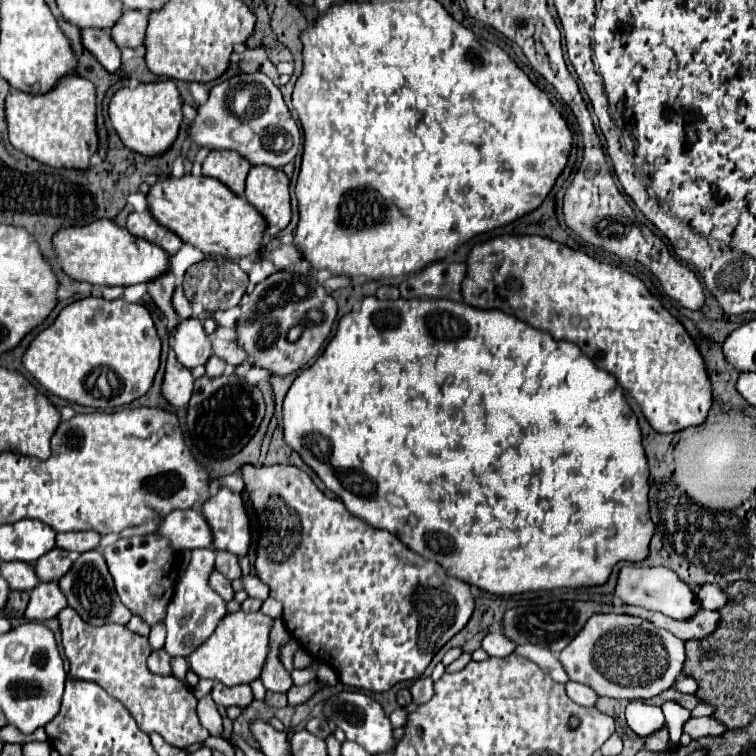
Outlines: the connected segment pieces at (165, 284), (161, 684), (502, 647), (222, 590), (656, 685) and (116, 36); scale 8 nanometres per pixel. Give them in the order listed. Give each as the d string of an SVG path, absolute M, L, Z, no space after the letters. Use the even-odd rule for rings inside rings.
M168 271L166 275L158 277L158 281L150 281L148 283L148 293L154 299L154 303L160 307L160 311L164 311L166 319L168 319L168 333L172 335L176 325L178 325L178 315L172 307L172 293L174 293L174 275Z
M66 607L58 615L58 621L62 627L64 653L70 661L70 679L74 675L76 679L88 679L98 683L108 695L124 703L124 707L132 713L142 731L156 731L164 737L166 743L174 747L188 747L192 743L204 741L210 735L198 721L194 693L190 693L174 675L164 679L150 673L146 659L152 649L146 637L140 637L128 631L124 625L116 623L92 627L84 623L80 615L70 607Z
M490 631L484 641L482 641L482 649L490 655L490 657L506 657L512 655L516 649L516 643L512 643L510 639L506 639L506 635L502 631Z
M214 571L212 577L210 577L210 585L214 587L214 591L216 591L224 601L232 601L232 599L234 599L234 591L232 591L232 587L230 587L230 581L228 581L222 573Z
M592 615L582 631L568 643L560 653L560 661L570 681L592 687L600 697L646 701L658 693L670 689L682 665L686 661L684 641L674 637L670 631L652 625L632 615ZM598 641L598 669L594 665L594 647Z
M124 9L124 15L120 17L120 23L116 23L116 27L112 27L112 31L110 31L114 43L120 49L124 49L124 47L136 49L136 47L144 45L148 15L150 15L148 11Z

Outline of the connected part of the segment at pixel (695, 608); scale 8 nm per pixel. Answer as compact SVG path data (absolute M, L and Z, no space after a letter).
M622 567L616 585L616 595L628 605L638 605L648 611L660 611L672 619L690 619L700 611L696 591L668 567Z

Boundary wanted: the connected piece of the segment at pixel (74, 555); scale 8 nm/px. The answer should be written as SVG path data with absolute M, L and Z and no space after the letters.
M80 531L80 533L58 533L56 547L66 549L68 557L76 560L84 551L92 551L100 545L100 535L94 531Z

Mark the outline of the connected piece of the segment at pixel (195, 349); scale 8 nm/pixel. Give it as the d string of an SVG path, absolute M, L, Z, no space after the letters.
M192 317L180 321L174 333L174 351L178 361L188 369L206 365L206 361L212 357L212 343L200 319Z

